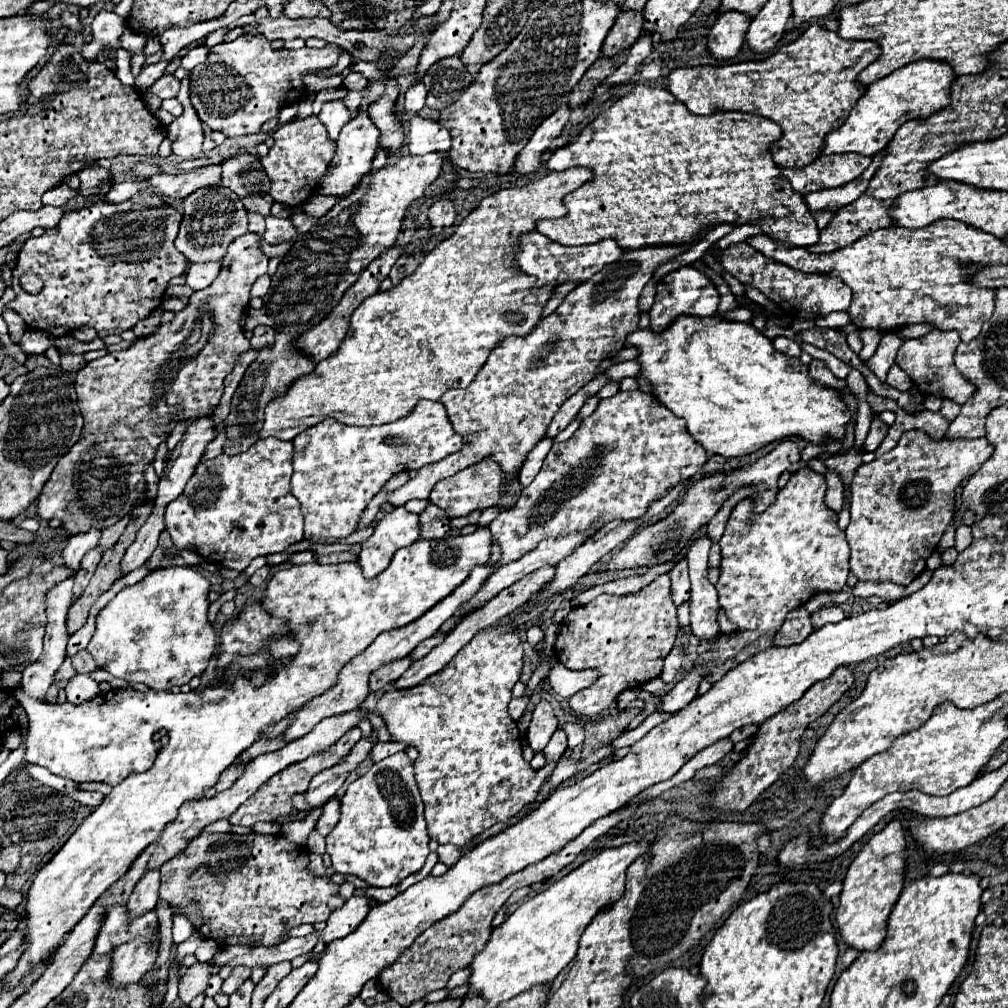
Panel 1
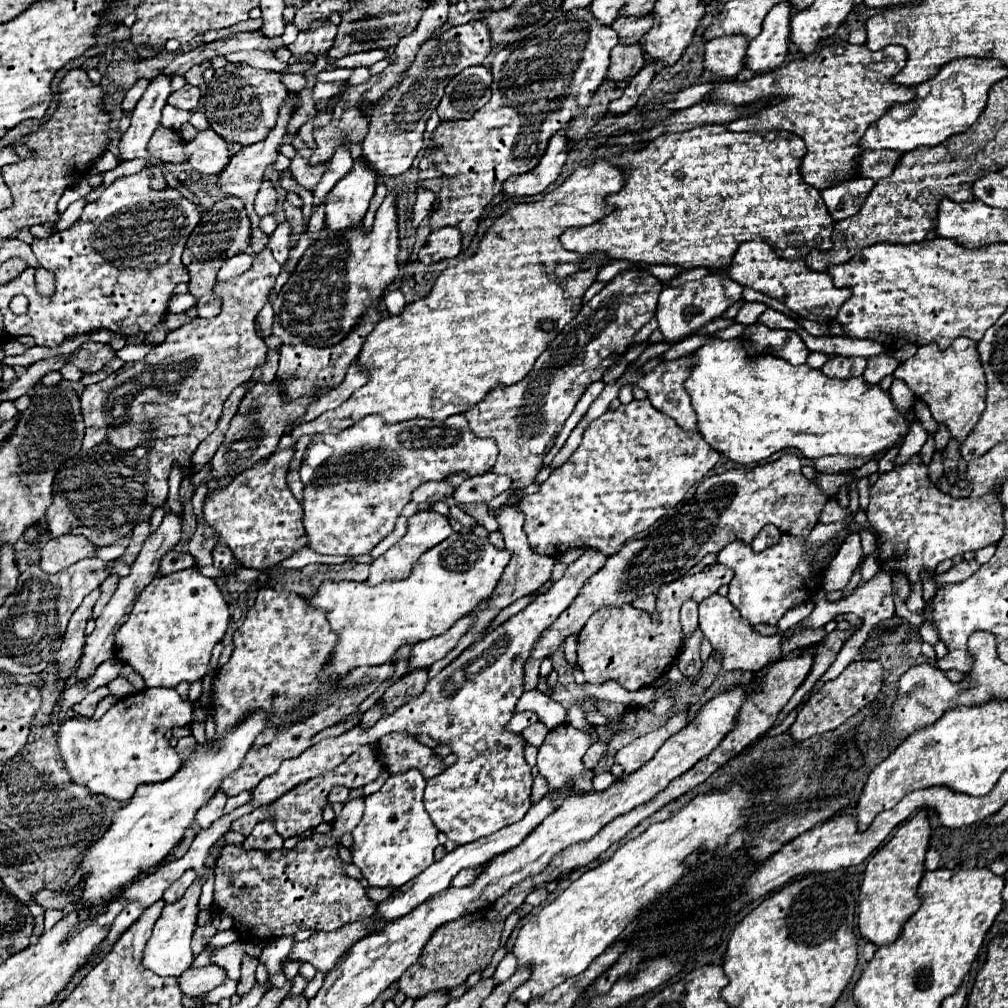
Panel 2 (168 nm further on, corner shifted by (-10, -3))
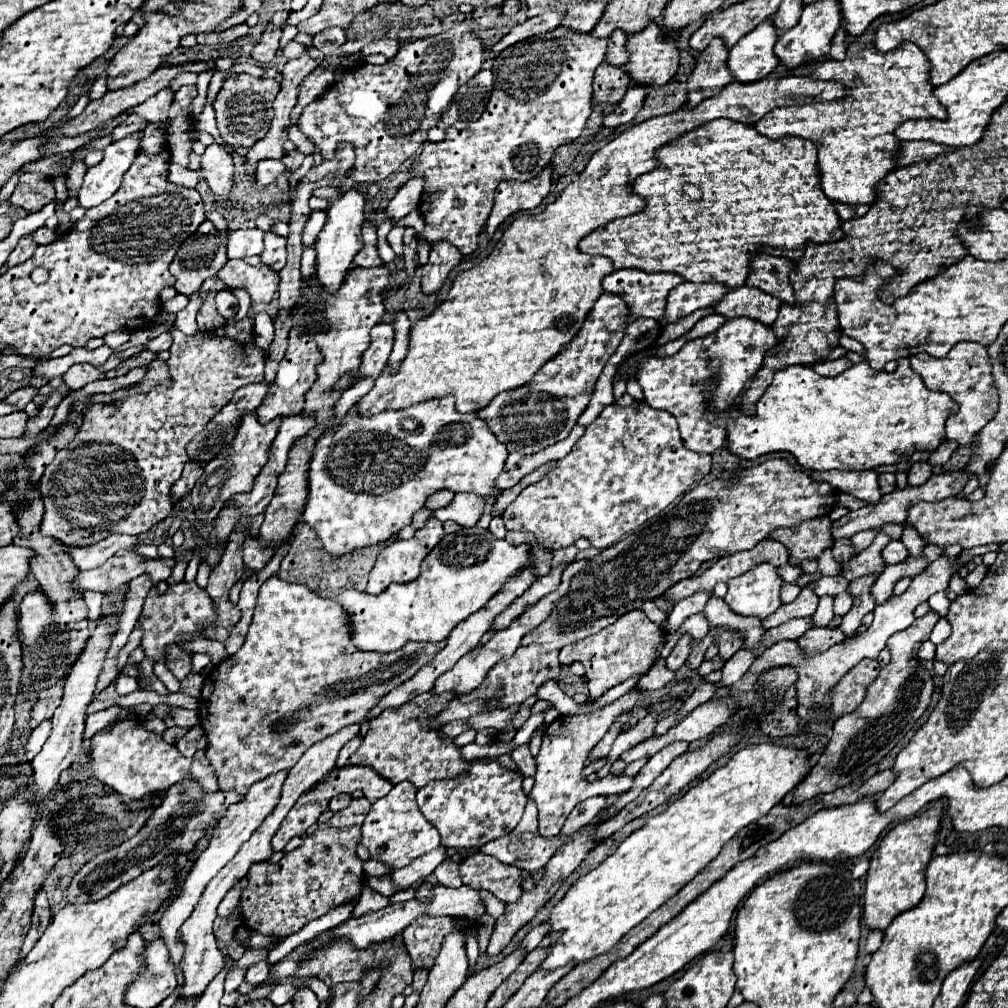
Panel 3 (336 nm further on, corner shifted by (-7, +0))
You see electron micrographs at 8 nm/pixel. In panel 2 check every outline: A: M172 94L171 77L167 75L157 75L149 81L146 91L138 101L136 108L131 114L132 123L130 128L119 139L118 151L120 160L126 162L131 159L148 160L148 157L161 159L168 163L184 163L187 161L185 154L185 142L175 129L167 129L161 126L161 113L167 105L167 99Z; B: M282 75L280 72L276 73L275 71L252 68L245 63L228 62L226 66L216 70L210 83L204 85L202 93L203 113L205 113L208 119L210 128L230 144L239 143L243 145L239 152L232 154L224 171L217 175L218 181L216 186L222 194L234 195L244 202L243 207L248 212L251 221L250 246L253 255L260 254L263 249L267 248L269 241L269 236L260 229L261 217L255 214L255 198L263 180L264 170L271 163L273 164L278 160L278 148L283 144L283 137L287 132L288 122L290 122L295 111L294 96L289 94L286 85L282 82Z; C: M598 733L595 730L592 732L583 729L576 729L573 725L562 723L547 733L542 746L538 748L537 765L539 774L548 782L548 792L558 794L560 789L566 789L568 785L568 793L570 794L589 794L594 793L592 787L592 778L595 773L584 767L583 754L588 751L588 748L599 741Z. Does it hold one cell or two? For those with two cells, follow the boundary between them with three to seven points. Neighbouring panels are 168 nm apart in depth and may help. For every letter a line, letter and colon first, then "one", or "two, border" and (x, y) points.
A: two, border (160, 126), (155, 129), (146, 145), (150, 156)
B: two, border (289, 95), (278, 107), (275, 125), (265, 137), (260, 142), (243, 146)
C: one

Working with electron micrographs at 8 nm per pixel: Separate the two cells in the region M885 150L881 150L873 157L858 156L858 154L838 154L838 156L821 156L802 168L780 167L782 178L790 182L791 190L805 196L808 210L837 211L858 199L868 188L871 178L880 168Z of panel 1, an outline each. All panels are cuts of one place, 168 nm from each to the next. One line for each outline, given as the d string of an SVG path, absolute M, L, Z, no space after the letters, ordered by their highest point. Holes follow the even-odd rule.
M881 150L871 157L870 165L857 179L844 184L839 188L823 189L819 192L811 193L804 197L808 206L808 210L814 213L816 210L833 210L837 211L854 200L858 199L868 188L871 178L876 174L880 168L883 157L885 157L885 150Z
M838 154L821 156L802 168L780 167L782 178L790 182L791 190L802 196L823 189L834 189L860 177L869 167L870 156L858 154Z

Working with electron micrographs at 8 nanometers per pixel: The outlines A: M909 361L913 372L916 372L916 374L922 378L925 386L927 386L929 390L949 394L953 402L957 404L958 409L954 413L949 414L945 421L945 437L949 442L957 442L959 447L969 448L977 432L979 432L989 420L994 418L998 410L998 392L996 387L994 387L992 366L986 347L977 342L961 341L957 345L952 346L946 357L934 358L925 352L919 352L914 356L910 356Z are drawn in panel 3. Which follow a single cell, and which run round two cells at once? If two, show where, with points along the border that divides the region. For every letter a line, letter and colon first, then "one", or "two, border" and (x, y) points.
A: one

